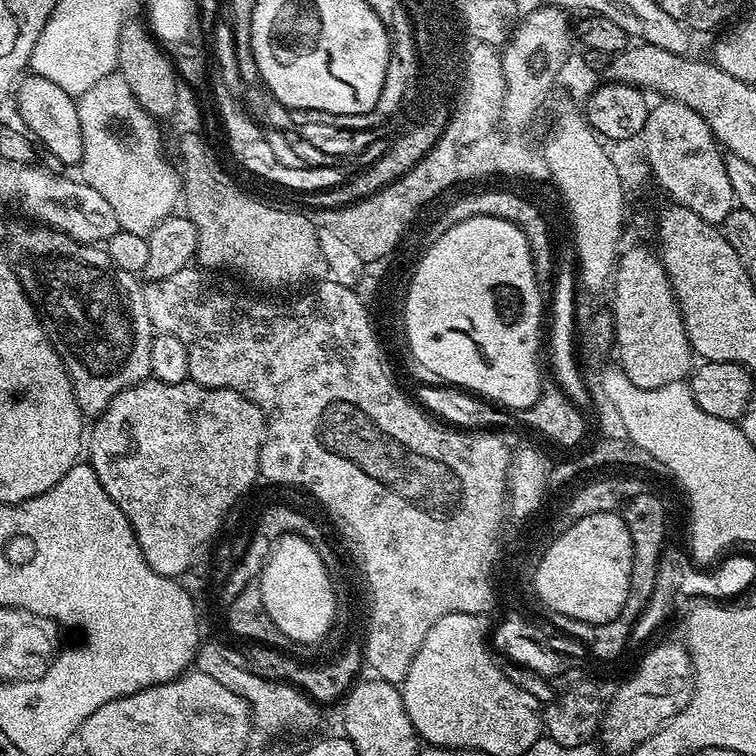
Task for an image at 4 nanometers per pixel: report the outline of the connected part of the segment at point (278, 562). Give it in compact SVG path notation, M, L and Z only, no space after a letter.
M300 536L281 537L272 546L258 579L266 614L297 645L316 644L325 639L336 624L335 592L326 566L310 541Z

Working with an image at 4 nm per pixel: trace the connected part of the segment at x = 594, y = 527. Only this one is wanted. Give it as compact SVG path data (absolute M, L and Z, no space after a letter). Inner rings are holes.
M615 511L590 514L567 525L545 550L536 568L536 596L549 613L569 615L581 624L605 624L626 602L631 565L632 539L623 515Z

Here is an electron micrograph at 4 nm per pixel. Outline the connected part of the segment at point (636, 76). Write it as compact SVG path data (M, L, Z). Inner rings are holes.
M633 43L622 52L617 52L609 59L606 69L607 79L618 84L633 84L635 88L657 92L657 97L677 100L679 104L690 106L710 126L712 135L725 149L740 146L734 136L734 118L728 116L728 100L750 100L750 84L732 77L714 62L706 64L702 60L692 60L687 55L679 56L670 50L662 50L653 44Z

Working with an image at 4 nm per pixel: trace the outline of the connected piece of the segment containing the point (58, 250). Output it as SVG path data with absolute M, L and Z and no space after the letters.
M36 222L23 223L14 225L8 232L8 260L30 302L40 313L52 345L64 361L64 369L72 379L74 398L81 412L88 418L101 416L119 392L152 376L150 346L154 329L150 314L146 314L141 281L126 270L119 269L103 247L84 244L56 228Z

